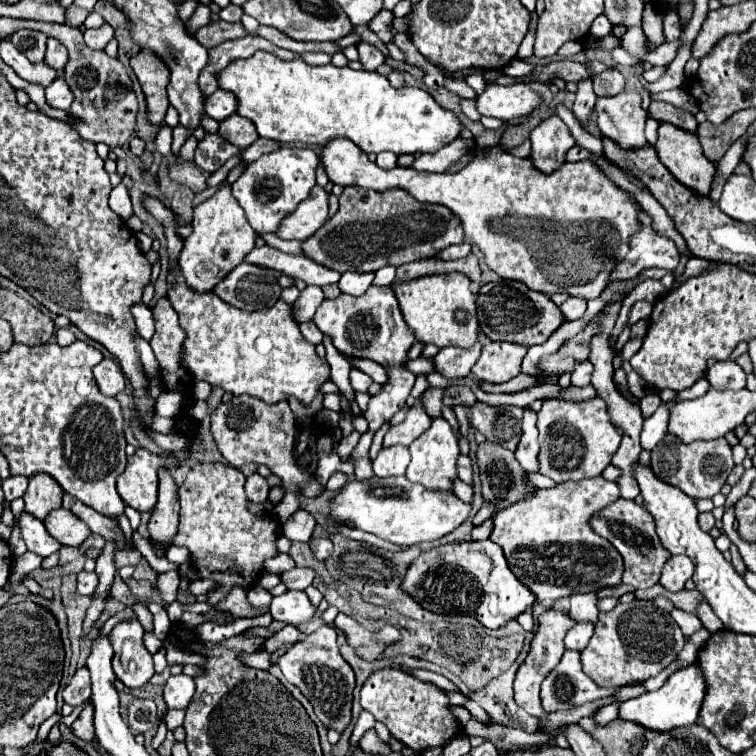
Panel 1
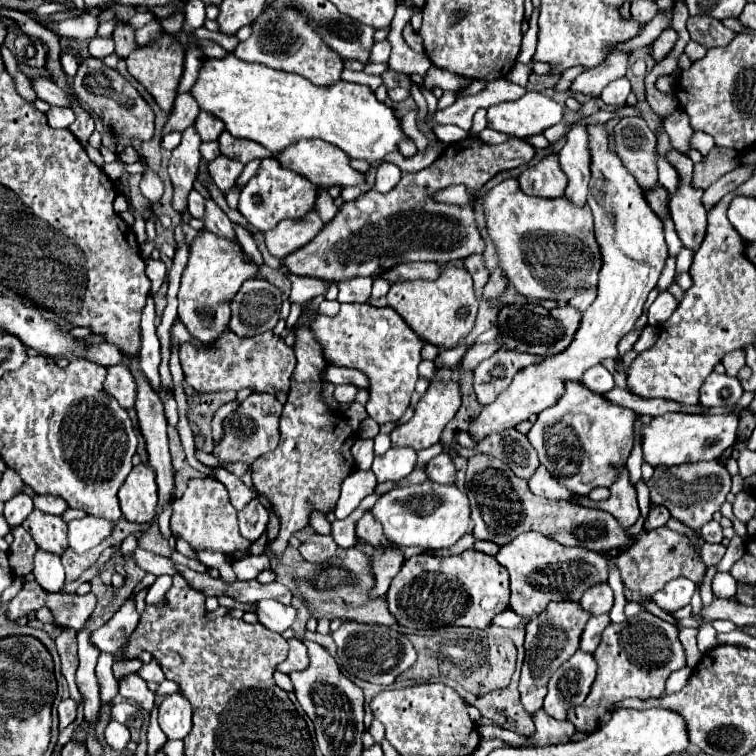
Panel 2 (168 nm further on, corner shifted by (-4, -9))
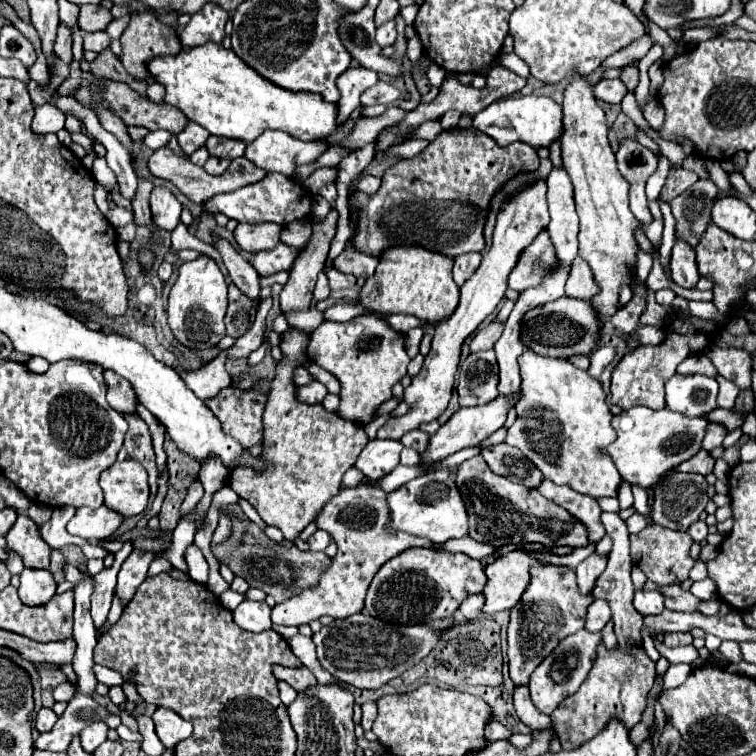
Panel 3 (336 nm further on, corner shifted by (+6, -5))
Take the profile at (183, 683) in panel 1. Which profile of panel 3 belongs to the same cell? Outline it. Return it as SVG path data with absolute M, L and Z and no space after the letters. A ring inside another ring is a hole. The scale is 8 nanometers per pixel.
M157 707L157 711L153 713L153 721L159 739L167 749L173 749L179 741L191 737L193 733L193 725L179 717L177 713L173 713L173 709Z

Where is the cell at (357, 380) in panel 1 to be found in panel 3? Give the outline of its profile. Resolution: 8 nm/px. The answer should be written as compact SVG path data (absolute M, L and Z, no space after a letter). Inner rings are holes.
M313 381L313 383L309 383L309 385L297 389L297 397L299 397L299 401L305 401L305 403L309 403L309 405L313 405L313 403L321 403L321 401L325 399L327 393L329 393L327 387L325 387L323 383L319 383L319 381Z

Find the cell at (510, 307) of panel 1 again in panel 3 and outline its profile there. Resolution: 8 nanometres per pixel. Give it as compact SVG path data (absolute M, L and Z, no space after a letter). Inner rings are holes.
M561 297L557 301L551 301L547 305L535 307L529 313L525 313L521 321L521 343L527 349L535 351L537 355L565 359L569 355L591 353L597 345L599 329L601 329L601 321L597 319L597 313L593 311L589 301Z

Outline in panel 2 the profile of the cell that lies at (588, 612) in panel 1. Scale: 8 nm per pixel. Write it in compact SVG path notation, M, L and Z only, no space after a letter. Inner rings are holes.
M597 583L583 593L581 605L589 613L607 613L613 607L613 589L609 583Z

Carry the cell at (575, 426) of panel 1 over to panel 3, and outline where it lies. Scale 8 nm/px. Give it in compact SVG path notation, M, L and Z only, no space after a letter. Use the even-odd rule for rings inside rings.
M531 349L519 357L519 365L523 379L521 401L515 407L517 421L509 427L505 443L521 449L543 477L557 485L571 485L595 499L617 495L621 475L609 453L605 453L617 433L611 427L613 413L601 383L563 359L541 357Z

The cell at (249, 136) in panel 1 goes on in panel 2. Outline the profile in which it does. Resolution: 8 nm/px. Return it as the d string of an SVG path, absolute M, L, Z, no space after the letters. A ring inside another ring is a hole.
M225 131L221 133L221 137L217 141L221 147L221 155L235 159L235 161L241 161L241 163L249 163L253 159L273 157L267 149L263 149L263 145L255 145L253 141L247 141L247 139L235 139L235 137L227 135Z

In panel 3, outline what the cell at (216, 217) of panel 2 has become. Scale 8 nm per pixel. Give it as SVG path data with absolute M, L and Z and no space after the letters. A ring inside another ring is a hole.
M213 233L213 247L221 253L223 265L231 275L231 281L253 301L259 301L259 275L253 269L253 265L239 253L235 245L231 245L227 239Z

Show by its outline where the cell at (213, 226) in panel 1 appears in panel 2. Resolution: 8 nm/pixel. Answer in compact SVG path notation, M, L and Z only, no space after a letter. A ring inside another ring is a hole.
M203 229L189 247L189 263L181 277L179 289L179 319L187 331L203 343L213 343L227 329L231 319L231 301L237 295L243 281L259 271L257 265L243 263L243 251L233 241L225 237L215 237L211 231Z

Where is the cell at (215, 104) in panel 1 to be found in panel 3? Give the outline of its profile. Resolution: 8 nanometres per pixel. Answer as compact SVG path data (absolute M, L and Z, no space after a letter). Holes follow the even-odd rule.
M189 121L189 125L185 125L185 129L177 135L177 141L185 153L193 153L201 145L205 145L207 137L209 137L207 129L201 129L201 125L193 125L193 121Z

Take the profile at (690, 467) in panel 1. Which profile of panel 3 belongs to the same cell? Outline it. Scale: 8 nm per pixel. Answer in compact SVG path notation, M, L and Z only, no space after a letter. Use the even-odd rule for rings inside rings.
M671 471L667 475L661 475L659 481L651 487L653 489L653 519L655 523L669 527L669 529L677 529L677 531L687 531L691 523L695 523L701 515L701 511L705 509L705 505L709 503L709 483L705 479L705 475L699 473L681 473L681 471Z

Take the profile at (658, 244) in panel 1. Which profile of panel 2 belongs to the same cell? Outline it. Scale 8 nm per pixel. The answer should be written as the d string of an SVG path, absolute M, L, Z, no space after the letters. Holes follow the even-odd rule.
M597 123L597 125L587 125L587 133L589 133L589 153L591 153L591 181L589 181L589 207L593 213L593 221L595 221L595 241L599 245L601 251L601 271L599 271L599 295L597 299L591 303L591 307L583 313L583 321L581 327L575 335L573 345L569 345L563 353L555 355L555 357L547 357L543 365L531 365L521 369L513 383L487 407L483 407L483 411L471 421L467 433L471 439L475 441L483 441L485 437L499 433L503 429L511 429L517 423L529 419L529 415L541 413L543 409L555 405L555 401L563 395L563 381L577 381L583 377L583 373L601 363L603 359L614 359L615 369L621 371L620 359L617 349L619 339L629 333L635 325L635 321L639 319L641 311L643 311L643 303L649 295L649 291L657 285L657 279L661 275L661 269L665 267L665 259L667 259L667 245L665 245L665 237L663 237L663 223L661 219L653 213L653 209L647 205L647 199L643 197L643 189L639 189L635 177L627 171L627 167L623 165L623 161L619 159L619 155L615 151L611 151L609 147L609 133L605 131L605 125Z

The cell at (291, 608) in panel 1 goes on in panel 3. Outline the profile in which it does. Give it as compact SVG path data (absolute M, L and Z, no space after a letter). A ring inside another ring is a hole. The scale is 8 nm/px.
M243 601L233 611L235 623L251 633L261 633L271 629L271 607L265 601Z

